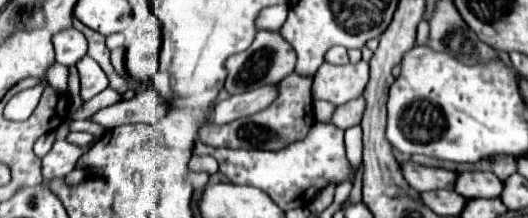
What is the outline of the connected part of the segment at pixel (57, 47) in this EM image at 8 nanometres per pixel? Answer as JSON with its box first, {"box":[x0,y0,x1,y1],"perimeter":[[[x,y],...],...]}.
{"box":[52,28,88,66],"perimeter":[[[76,28],[58,32],[52,42],[54,42],[54,52],[56,52],[56,62],[64,66],[76,66],[78,60],[84,58],[88,50],[84,34],[78,32]]]}

